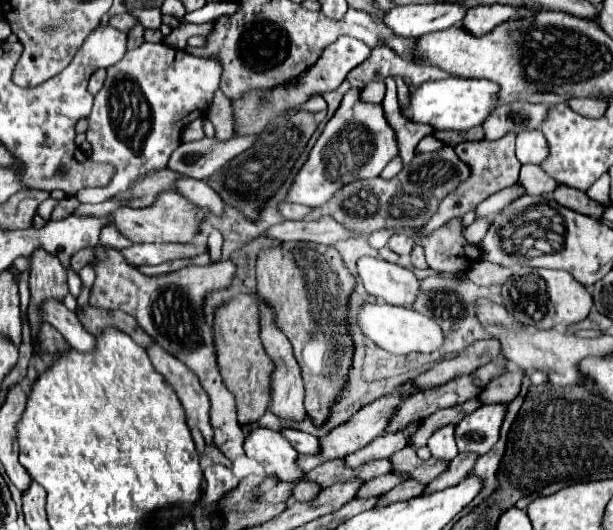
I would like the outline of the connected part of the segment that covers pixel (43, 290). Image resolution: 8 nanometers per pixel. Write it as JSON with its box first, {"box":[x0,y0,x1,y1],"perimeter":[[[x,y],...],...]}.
{"box":[29,248,67,338],"perimeter":[[[37,248],[37,252],[31,254],[31,276],[29,276],[29,288],[31,288],[31,304],[29,304],[29,322],[31,322],[31,334],[35,338],[37,328],[41,326],[39,316],[39,304],[45,298],[57,298],[63,300],[67,290],[67,274],[61,266],[59,258],[51,252],[43,252]]]}

